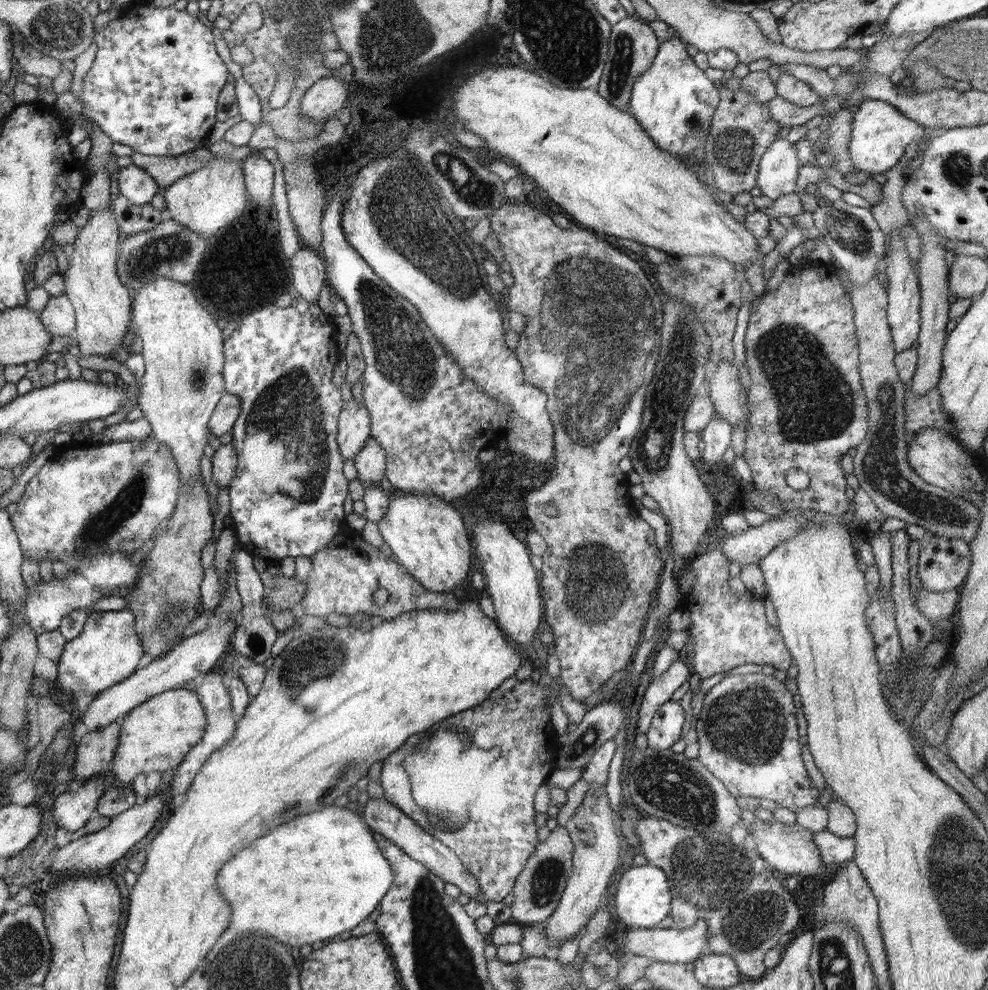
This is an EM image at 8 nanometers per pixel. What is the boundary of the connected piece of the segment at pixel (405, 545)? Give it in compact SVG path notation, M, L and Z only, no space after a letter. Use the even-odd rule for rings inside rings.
M390 494L386 514L377 525L396 560L426 590L453 592L456 586L469 579L473 563L470 534L450 501L433 494Z

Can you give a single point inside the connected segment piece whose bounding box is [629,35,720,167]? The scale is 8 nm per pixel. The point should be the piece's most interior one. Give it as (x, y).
(674, 102)

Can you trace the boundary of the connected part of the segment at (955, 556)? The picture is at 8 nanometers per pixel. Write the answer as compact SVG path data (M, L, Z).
M925 534L920 543L918 574L923 588L936 592L960 590L969 571L969 542L958 538Z

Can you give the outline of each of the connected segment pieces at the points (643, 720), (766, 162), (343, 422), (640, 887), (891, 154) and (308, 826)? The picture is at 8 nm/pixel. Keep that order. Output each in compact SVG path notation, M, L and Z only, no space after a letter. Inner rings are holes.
M680 659L672 663L666 672L654 677L642 696L640 710L638 710L638 721L636 733L645 734L651 725L652 717L656 714L662 703L672 698L675 690L678 690L686 680L691 677L688 666Z
M785 139L772 142L759 162L755 186L772 200L794 193L800 160L794 143Z
M364 402L344 404L340 414L339 445L344 458L354 458L365 448L371 438L371 416Z
M646 863L644 866L632 866L620 876L614 894L614 912L627 928L658 928L671 911L671 900L666 873L661 868Z
M864 99L858 111L853 116L848 144L849 157L853 166L868 174L888 172L902 158L906 147L918 141L924 133L930 132L928 128L908 118L895 106L878 99Z
M330 805L320 812L312 812L292 822L286 822L270 831L235 855L219 870L219 890L224 900L229 902L231 921L227 929L216 941L212 954L208 952L204 965L210 964L226 946L236 942L244 934L264 934L286 946L304 946L318 940L334 938L342 932L356 928L370 912L380 904L395 881L391 863L380 851L371 828L364 823L363 817L344 807Z

